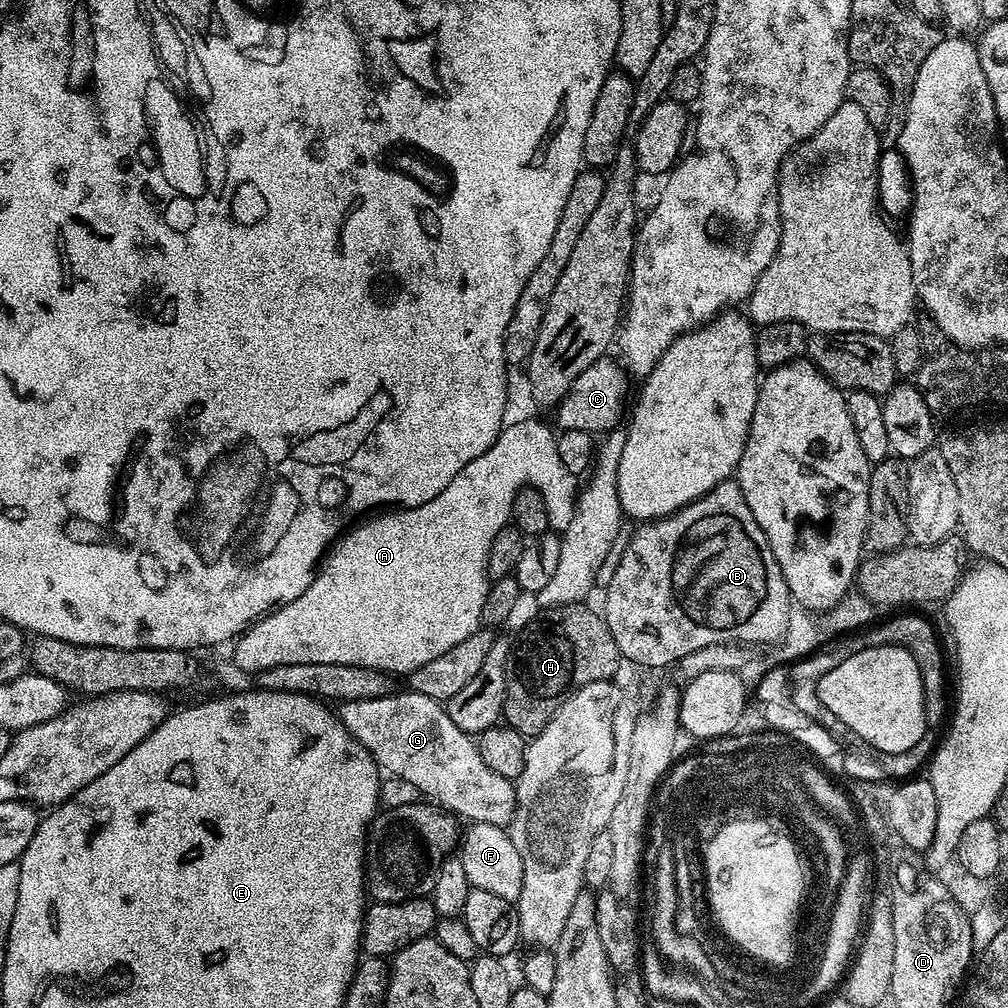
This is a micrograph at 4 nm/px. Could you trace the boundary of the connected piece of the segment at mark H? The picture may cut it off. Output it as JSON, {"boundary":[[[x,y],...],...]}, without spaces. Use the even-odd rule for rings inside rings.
{"boundary":[[[581,602],[578,604],[563,604],[562,606],[558,606],[557,608],[546,608],[543,609],[539,614],[540,617],[537,620],[532,620],[528,625],[525,626],[524,629],[520,632],[520,637],[515,637],[512,653],[508,655],[508,664],[514,664],[516,666],[516,670],[518,670],[518,674],[520,674],[520,680],[524,678],[526,682],[530,682],[532,686],[534,686],[534,698],[540,698],[540,700],[534,700],[534,710],[542,710],[542,727],[546,726],[546,722],[550,722],[550,718],[553,714],[559,710],[562,706],[562,702],[566,698],[570,698],[572,695],[578,691],[582,686],[586,686],[590,682],[598,682],[599,680],[612,680],[615,677],[616,667],[619,664],[622,664],[622,657],[620,651],[618,650],[618,646],[614,642],[614,634],[610,634],[610,630],[608,629],[608,623],[604,620],[603,615],[599,611],[596,612],[592,608],[587,608],[589,605],[587,603]]]}

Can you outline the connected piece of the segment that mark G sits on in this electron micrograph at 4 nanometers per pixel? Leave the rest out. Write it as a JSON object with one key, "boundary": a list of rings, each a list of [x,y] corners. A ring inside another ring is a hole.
{"boundary":[[[396,690],[382,698],[343,701],[338,708],[340,721],[387,775],[389,772],[405,780],[433,805],[457,818],[465,816],[472,824],[507,825],[516,809],[515,783],[486,763],[481,745],[450,722],[450,714],[441,701],[403,691]]]}

